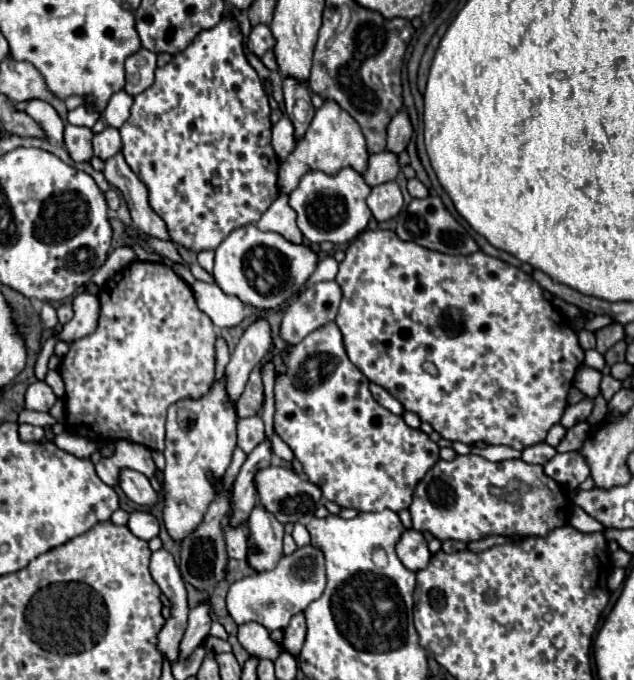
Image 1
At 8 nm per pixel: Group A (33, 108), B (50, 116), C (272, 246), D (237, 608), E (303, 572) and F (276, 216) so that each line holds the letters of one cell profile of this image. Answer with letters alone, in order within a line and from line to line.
A B
C
D E
F

